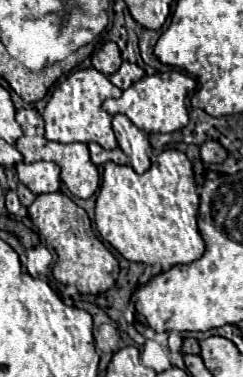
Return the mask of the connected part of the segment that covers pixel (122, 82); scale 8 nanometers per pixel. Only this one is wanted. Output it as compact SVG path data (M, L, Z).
M123 62L121 68L119 68L115 74L109 76L109 80L111 80L117 88L127 90L135 80L139 80L139 78L143 78L143 76L145 76L145 70L143 70L143 68L139 68L137 64L131 64L131 62Z

